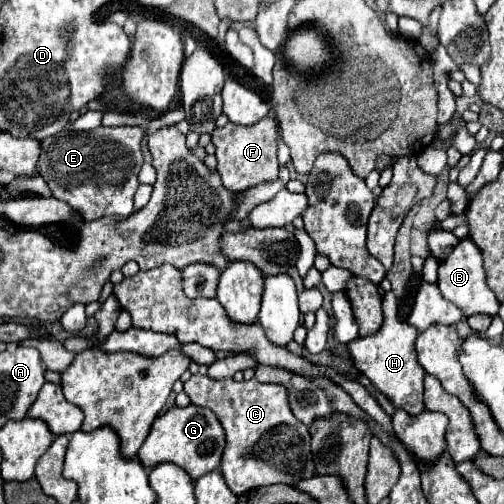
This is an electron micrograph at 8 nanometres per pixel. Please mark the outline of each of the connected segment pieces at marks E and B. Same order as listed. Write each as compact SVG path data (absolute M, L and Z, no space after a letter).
M99 127L89 133L77 133L73 129L63 129L55 137L47 137L41 141L39 175L47 181L49 189L53 191L53 197L77 209L85 221L93 221L105 215L115 215L119 219L129 217L135 211L133 193L139 187L137 173L143 163L141 139L143 139L143 133L139 127Z
M461 239L453 247L453 251L439 263L437 287L439 287L441 295L447 301L451 301L453 305L457 305L467 317L477 315L477 313L485 313L485 315L493 317L499 311L499 301L495 297L495 293L485 283L485 269L483 269L481 251L471 239Z

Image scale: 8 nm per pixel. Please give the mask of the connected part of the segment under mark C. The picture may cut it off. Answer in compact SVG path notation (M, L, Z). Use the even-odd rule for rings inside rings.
M191 375L185 383L185 393L193 405L209 407L221 421L227 445L223 451L221 473L227 487L235 495L243 495L249 489L265 487L273 483L297 485L297 481L315 475L311 457L311 435L307 425L295 419L287 401L287 389L283 385L259 383L257 379L235 383L233 379L211 379L207 375ZM265 435L265 447L255 447Z

